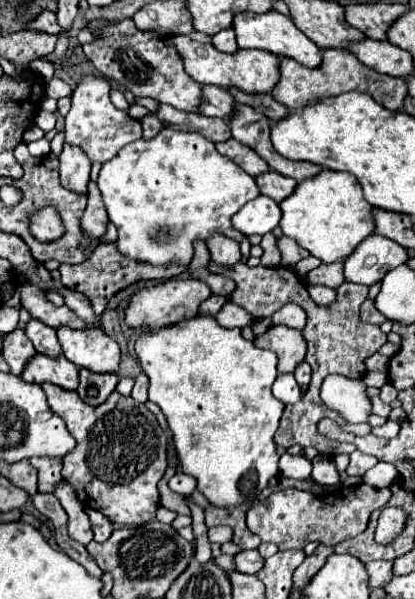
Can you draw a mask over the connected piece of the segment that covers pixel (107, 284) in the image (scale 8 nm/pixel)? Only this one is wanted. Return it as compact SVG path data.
M99 243L99 247L95 249L95 253L91 255L89 261L79 263L79 265L63 263L63 265L59 265L59 271L61 271L63 285L69 287L69 289L75 289L75 291L81 291L93 303L93 311L97 315L103 313L107 301L119 289L123 289L123 287L127 287L135 281L141 281L141 279L169 279L171 277L171 265L169 267L155 267L155 265L145 265L145 263L131 261L117 251L115 243Z

